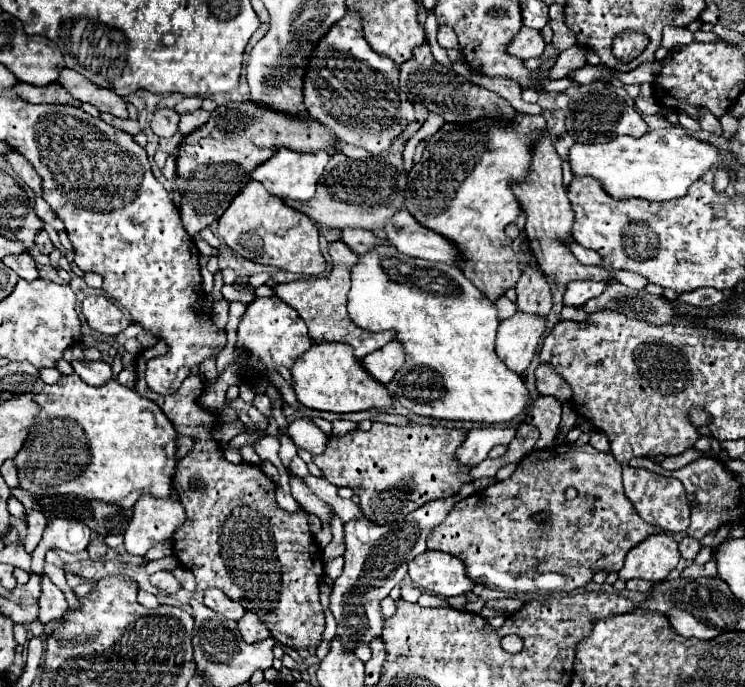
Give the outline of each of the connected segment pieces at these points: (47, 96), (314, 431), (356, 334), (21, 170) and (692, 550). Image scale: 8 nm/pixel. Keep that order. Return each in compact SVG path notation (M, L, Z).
M18 83L16 93L28 101L28 103L58 103L58 105L78 105L76 99L72 99L72 95L68 95L68 91L64 91L64 87L60 87L58 83L50 83L46 87L32 87L30 83Z
M296 419L288 425L288 437L298 449L306 449L312 455L320 455L326 447L328 437L308 419Z
M342 241L330 243L328 251L330 251L330 257L332 257L332 271L328 275L292 281L292 283L278 283L278 285L272 287L272 291L280 301L290 305L300 315L300 319L308 327L308 335L312 337L312 341L348 343L354 349L354 357L362 359L368 353L374 353L380 347L384 347L386 343L390 343L392 333L390 331L368 333L368 331L360 331L360 327L350 323L348 311L346 311L346 295L348 295L348 287L350 287L350 269L352 269L352 263L356 263L358 255L354 255Z
M6 151L2 155L6 159L6 163L20 175L20 179L36 193L36 195L42 195L42 183L40 183L40 177L38 173L34 171L34 167L16 151Z
M684 537L684 539L680 541L680 555L682 555L684 559L694 561L694 557L698 555L698 551L700 551L700 541L698 541L698 539Z

